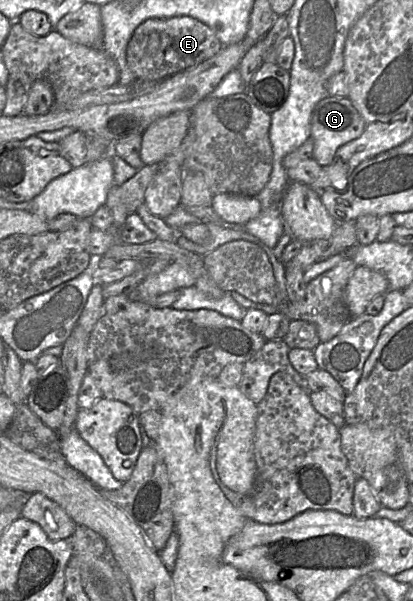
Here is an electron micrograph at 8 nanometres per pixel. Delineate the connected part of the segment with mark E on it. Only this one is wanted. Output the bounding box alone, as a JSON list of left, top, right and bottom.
[126,16,223,81]

